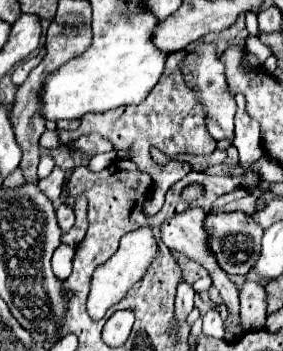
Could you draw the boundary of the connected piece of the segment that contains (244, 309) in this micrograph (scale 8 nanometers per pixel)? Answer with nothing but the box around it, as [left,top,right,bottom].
[241,280,267,330]

